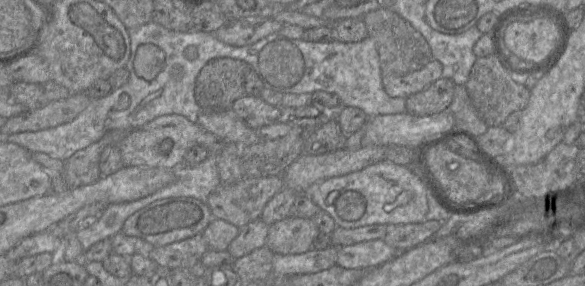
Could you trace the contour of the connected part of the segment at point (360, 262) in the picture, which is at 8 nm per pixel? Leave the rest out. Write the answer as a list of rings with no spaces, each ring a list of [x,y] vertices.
[[[375,239],[339,248],[336,264],[346,269],[372,269],[397,254],[384,240]]]

